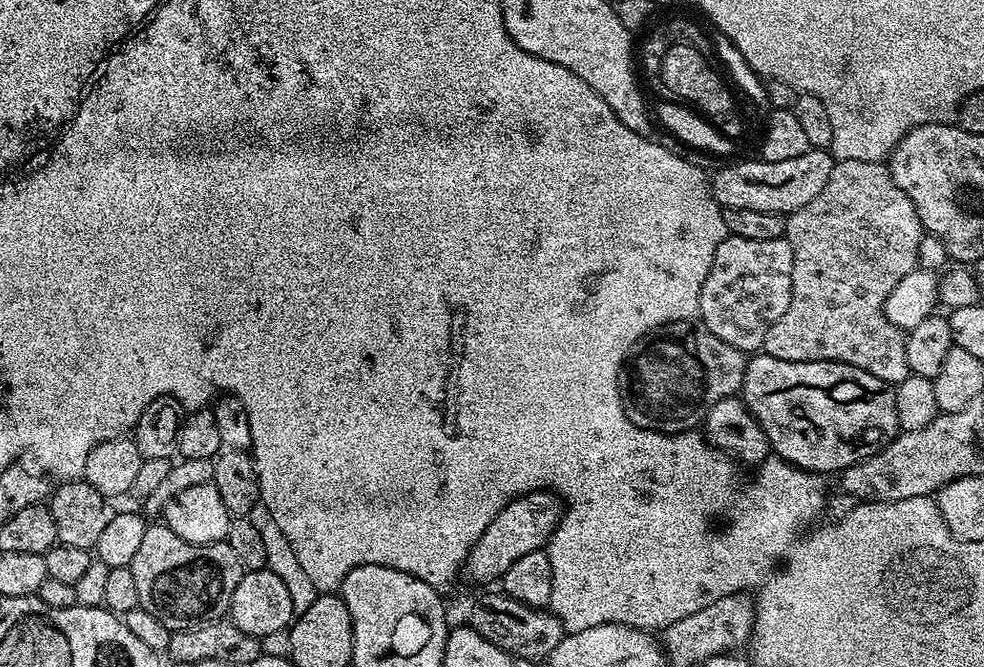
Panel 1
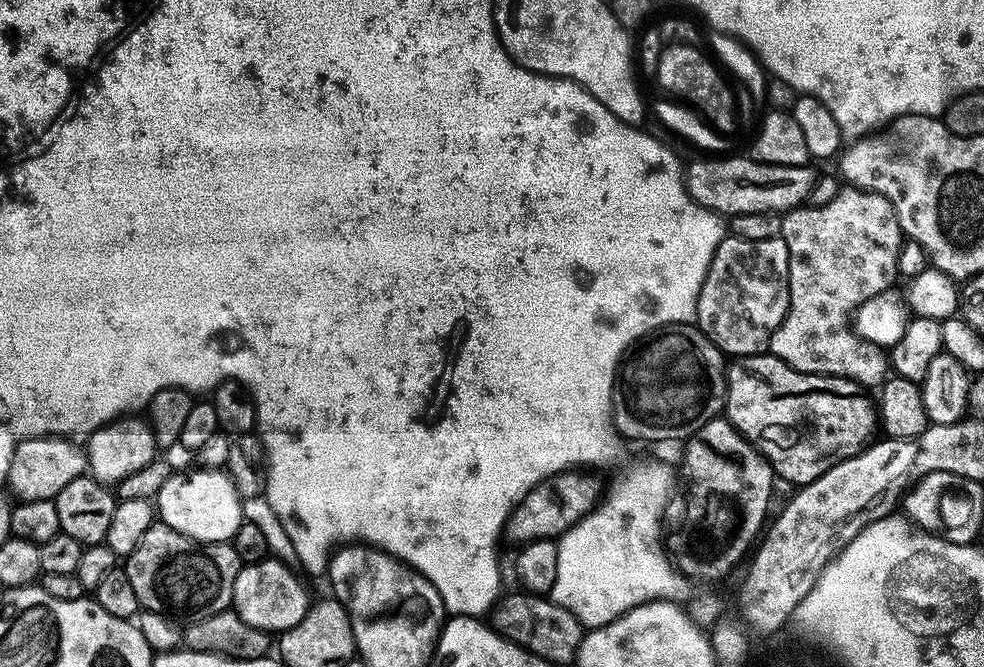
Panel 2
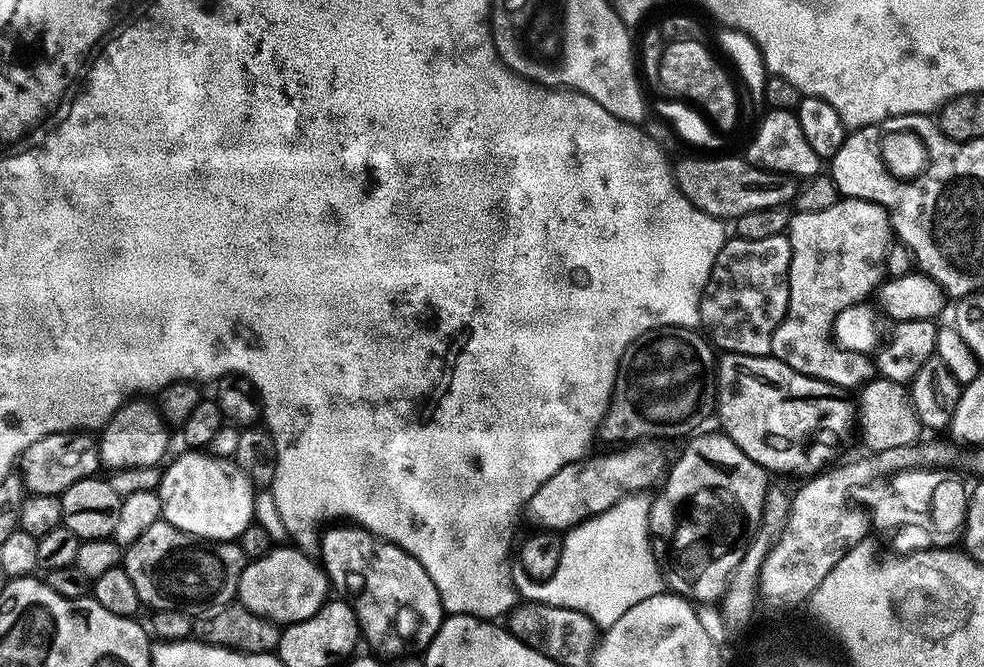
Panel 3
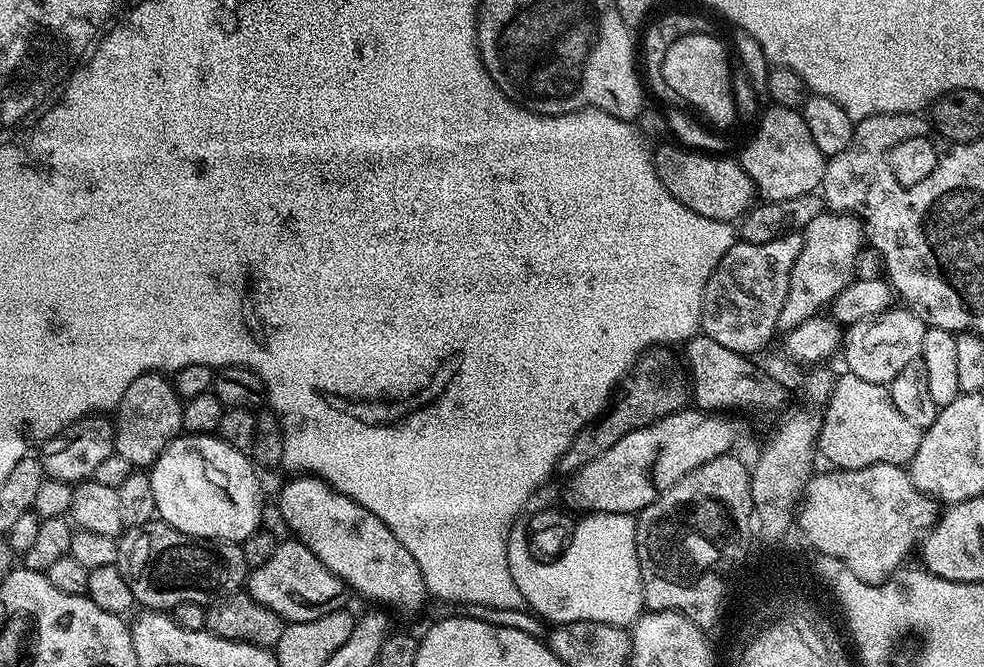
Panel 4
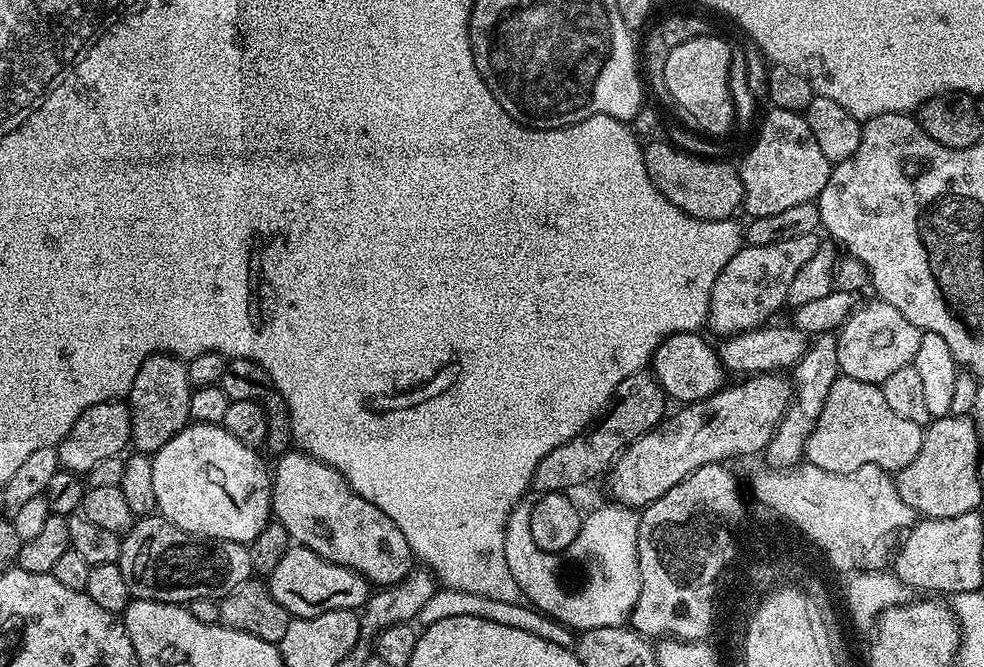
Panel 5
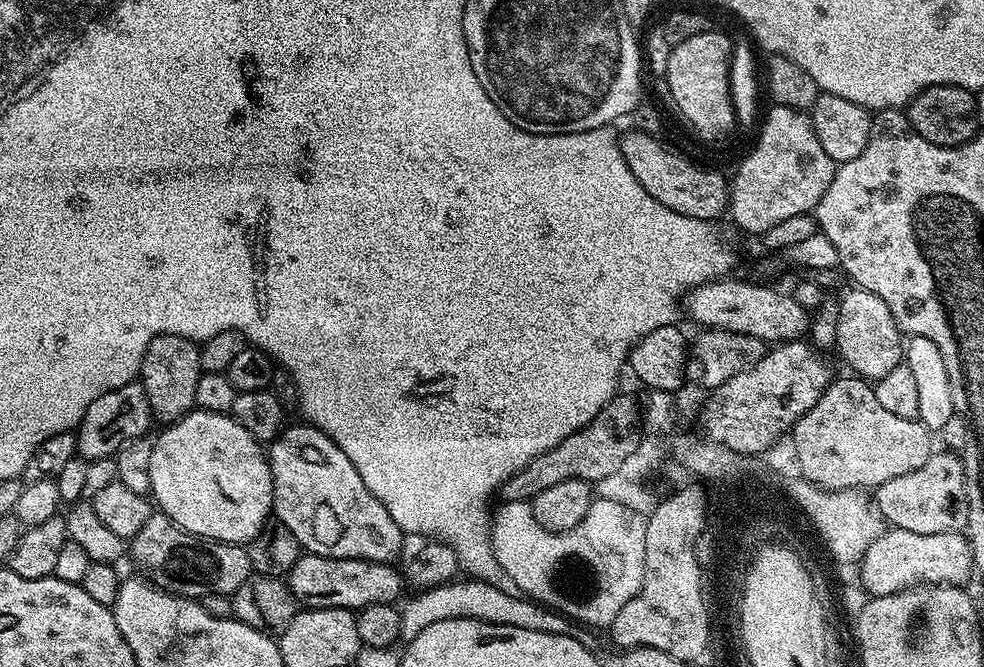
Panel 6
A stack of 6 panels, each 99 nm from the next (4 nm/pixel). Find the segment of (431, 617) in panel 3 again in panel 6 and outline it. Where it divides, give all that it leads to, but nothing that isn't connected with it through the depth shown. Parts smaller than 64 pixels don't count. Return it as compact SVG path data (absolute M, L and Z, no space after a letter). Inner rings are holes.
M299 422L291 428L285 427L275 440L271 441L266 455L272 471L272 511L275 519L283 522L298 538L301 549L319 556L333 556L343 560L369 560L387 564L395 561L400 547L406 540L400 531L398 522L390 518L386 506L366 490L366 482L354 470L354 462L338 450L338 446L320 428L314 428L307 422Z

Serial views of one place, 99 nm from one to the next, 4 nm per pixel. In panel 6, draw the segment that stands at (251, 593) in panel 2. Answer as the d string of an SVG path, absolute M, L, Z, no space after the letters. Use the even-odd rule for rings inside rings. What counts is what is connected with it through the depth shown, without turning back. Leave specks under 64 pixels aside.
M313 552L301 554L298 562L289 570L286 583L293 596L304 608L351 608L359 610L371 604L397 603L400 591L405 591L399 567L391 563L369 560L343 560L333 556L319 556Z

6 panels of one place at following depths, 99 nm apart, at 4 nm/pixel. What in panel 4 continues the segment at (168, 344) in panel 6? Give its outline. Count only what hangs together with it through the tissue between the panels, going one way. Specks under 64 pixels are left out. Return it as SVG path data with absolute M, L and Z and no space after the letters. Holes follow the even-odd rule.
M147 372L122 394L120 404L114 410L114 452L126 458L133 466L151 466L164 452L165 446L181 435L184 423L182 410L184 405L179 395L172 388L171 379L159 372Z

